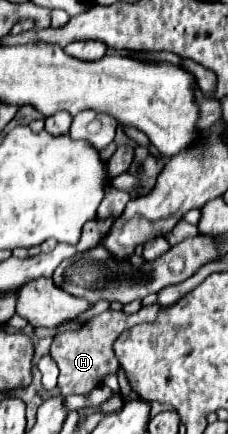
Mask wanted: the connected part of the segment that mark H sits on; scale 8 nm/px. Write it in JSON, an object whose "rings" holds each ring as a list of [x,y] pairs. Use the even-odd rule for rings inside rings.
{"rings":[[[149,305],[139,309],[133,315],[125,315],[123,311],[105,311],[97,317],[93,317],[83,329],[79,331],[69,331],[63,335],[57,335],[53,345],[51,345],[51,357],[59,365],[59,379],[57,387],[61,395],[75,395],[75,393],[89,393],[95,385],[101,383],[101,379],[109,373],[119,371],[119,361],[113,355],[113,341],[133,325],[145,323],[145,321],[155,321],[159,307]]]}

